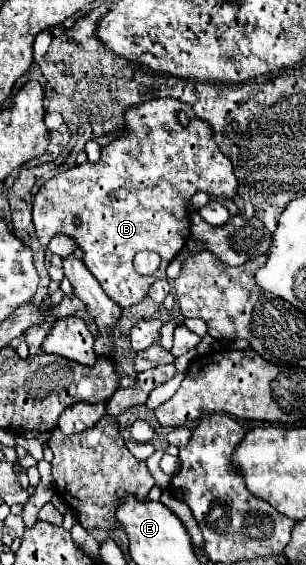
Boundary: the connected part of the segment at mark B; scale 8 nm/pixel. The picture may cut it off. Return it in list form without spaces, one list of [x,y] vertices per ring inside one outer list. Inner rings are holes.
[[[158,97],[158,99],[152,99],[152,101],[144,101],[144,103],[126,107],[126,111],[124,111],[124,123],[126,123],[126,125],[124,125],[124,129],[120,131],[120,135],[118,135],[114,141],[110,141],[108,145],[102,147],[102,157],[100,157],[100,161],[96,161],[96,163],[86,161],[86,163],[82,163],[82,165],[76,165],[76,167],[72,167],[70,171],[58,173],[56,177],[48,179],[48,181],[40,187],[40,191],[34,195],[34,225],[36,225],[38,241],[40,241],[42,245],[50,243],[50,239],[52,239],[56,233],[64,233],[64,235],[74,237],[76,243],[78,243],[78,247],[84,251],[84,265],[86,265],[86,267],[90,269],[90,273],[98,279],[98,283],[102,285],[102,289],[106,291],[106,295],[108,295],[114,303],[118,303],[120,307],[132,307],[132,305],[140,303],[140,301],[148,295],[148,289],[150,289],[150,285],[152,285],[154,281],[166,279],[166,267],[168,267],[168,263],[184,249],[184,245],[186,245],[186,241],[188,241],[188,237],[190,237],[190,213],[188,213],[188,201],[190,201],[190,197],[192,197],[194,193],[198,193],[198,191],[204,191],[204,193],[210,193],[210,195],[214,195],[214,197],[234,199],[234,197],[238,195],[238,181],[236,181],[236,177],[234,177],[234,167],[232,167],[230,159],[224,159],[224,153],[220,151],[220,147],[218,147],[216,141],[214,141],[214,129],[210,129],[210,123],[206,123],[206,121],[202,121],[202,119],[196,117],[196,113],[192,111],[192,105],[188,105],[188,103],[184,103],[184,101],[178,101],[178,99],[174,99],[174,97]],[[178,111],[186,111],[186,113],[188,113],[188,117],[190,117],[190,125],[188,125],[188,127],[178,125],[178,121],[176,121],[176,113],[178,113]],[[74,215],[80,215],[80,221],[82,221],[80,227],[74,225]],[[138,251],[154,251],[154,253],[158,253],[160,259],[162,259],[160,271],[156,271],[152,277],[142,277],[142,275],[138,275],[136,269],[134,269],[134,265],[132,265],[132,259],[134,259],[134,255],[136,255]]]

